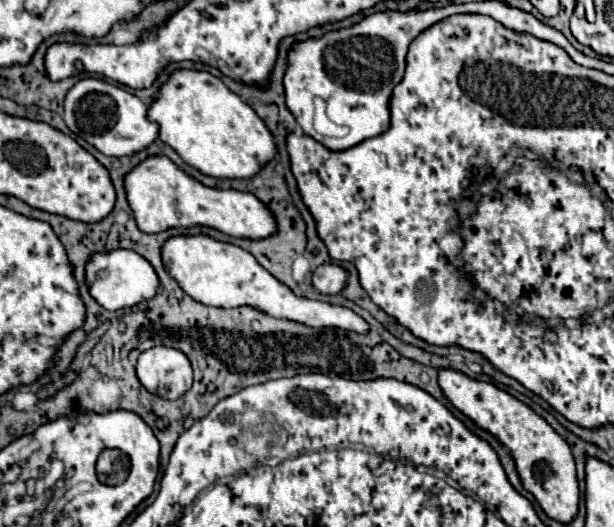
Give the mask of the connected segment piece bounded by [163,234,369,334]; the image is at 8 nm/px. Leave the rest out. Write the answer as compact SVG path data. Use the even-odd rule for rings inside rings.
M205 234L175 236L167 240L167 244L163 246L163 262L167 264L167 272L171 272L171 276L175 276L175 280L179 282L183 292L187 292L193 300L205 306L215 308L251 306L269 316L293 320L313 328L341 328L357 334L369 332L369 324L353 310L297 296L289 286L271 276L247 250L219 242Z

